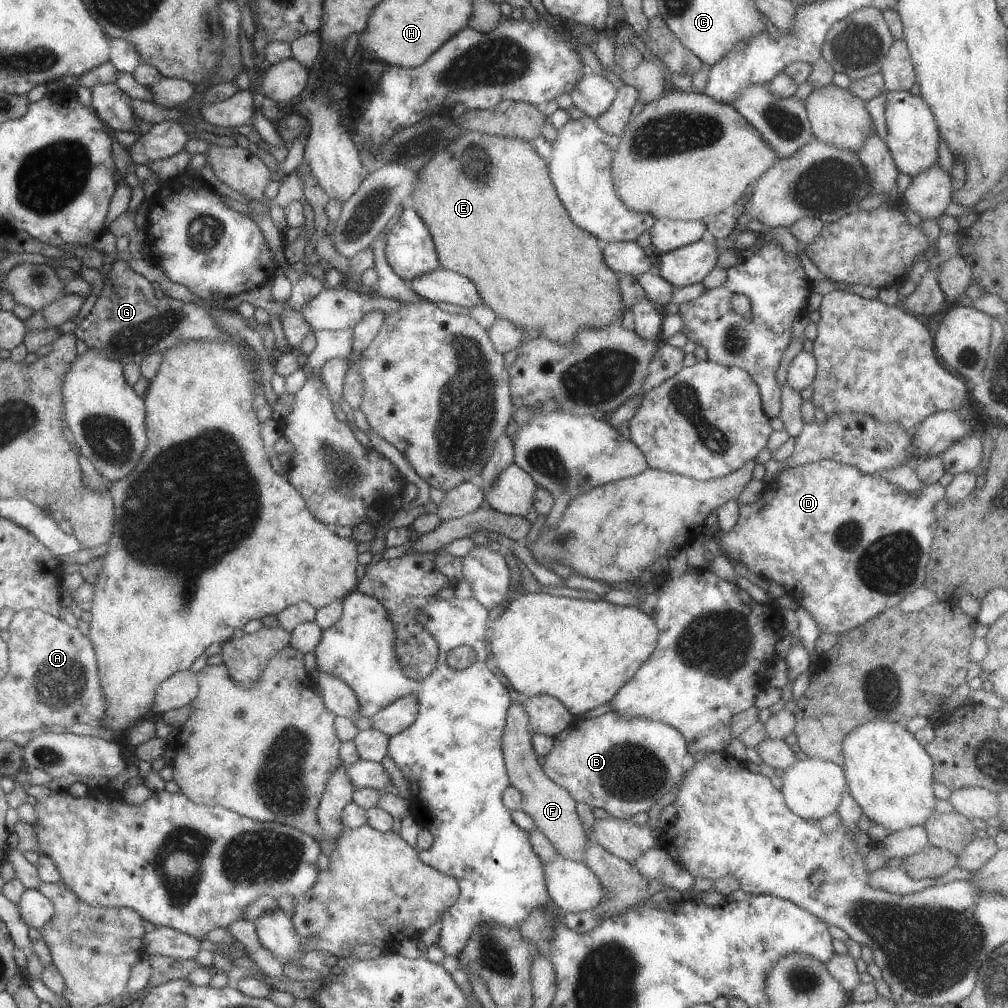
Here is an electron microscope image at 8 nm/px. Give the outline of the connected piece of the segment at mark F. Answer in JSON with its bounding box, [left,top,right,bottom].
[500,700,587,863]

